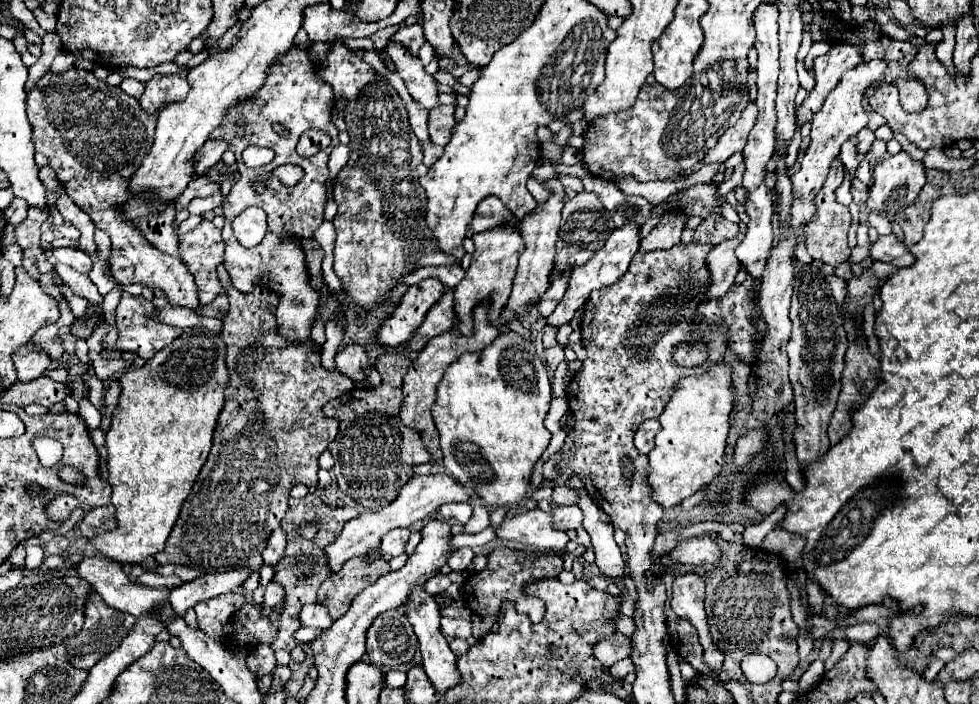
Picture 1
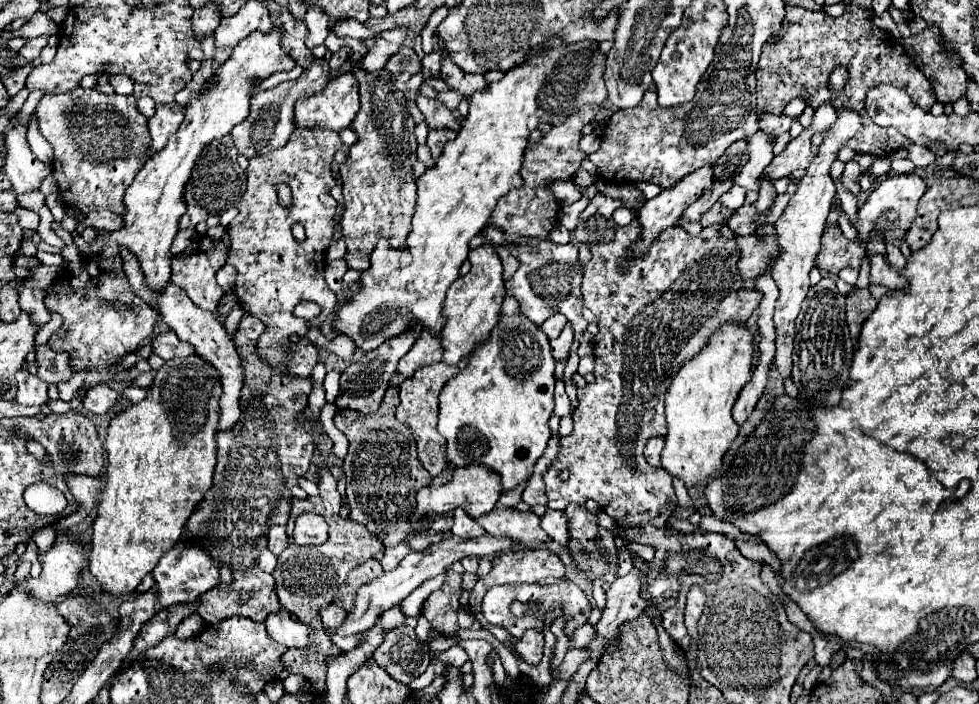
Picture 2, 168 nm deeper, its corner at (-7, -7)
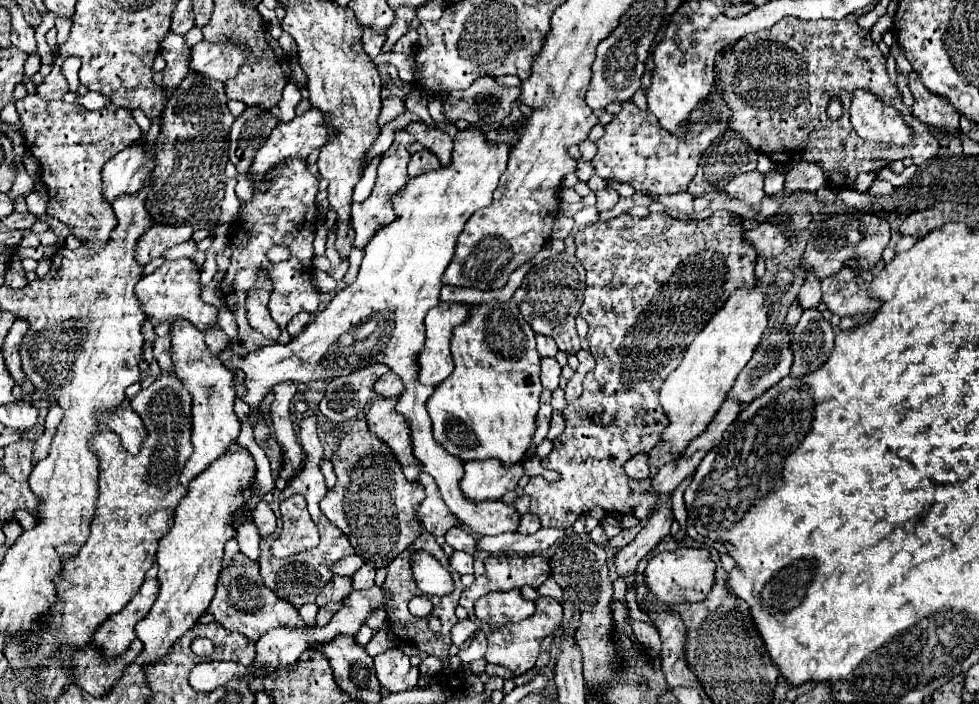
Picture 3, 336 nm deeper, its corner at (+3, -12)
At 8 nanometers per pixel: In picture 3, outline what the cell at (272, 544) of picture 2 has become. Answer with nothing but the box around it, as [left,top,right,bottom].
[254,500,276,536]

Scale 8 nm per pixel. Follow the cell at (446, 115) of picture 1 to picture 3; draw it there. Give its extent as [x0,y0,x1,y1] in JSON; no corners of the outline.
[408,150,440,178]

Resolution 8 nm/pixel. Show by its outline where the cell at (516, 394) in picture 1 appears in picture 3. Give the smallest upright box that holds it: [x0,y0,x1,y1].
[428,300,542,466]

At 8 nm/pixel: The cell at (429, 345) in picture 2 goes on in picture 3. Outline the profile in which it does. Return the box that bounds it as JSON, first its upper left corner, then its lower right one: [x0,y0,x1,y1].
[374,372,400,398]

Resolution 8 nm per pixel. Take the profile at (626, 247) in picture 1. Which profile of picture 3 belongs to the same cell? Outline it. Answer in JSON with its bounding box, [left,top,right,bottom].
[540,358,560,392]

